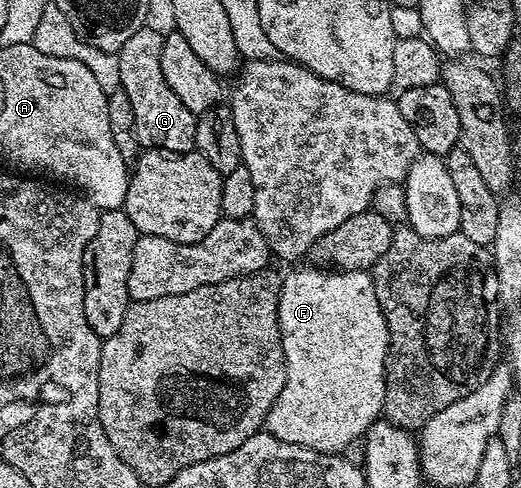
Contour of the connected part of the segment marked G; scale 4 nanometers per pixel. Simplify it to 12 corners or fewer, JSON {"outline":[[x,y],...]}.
{"outline":[[163,32],[117,51],[143,148],[195,150],[198,120],[160,70]]}

